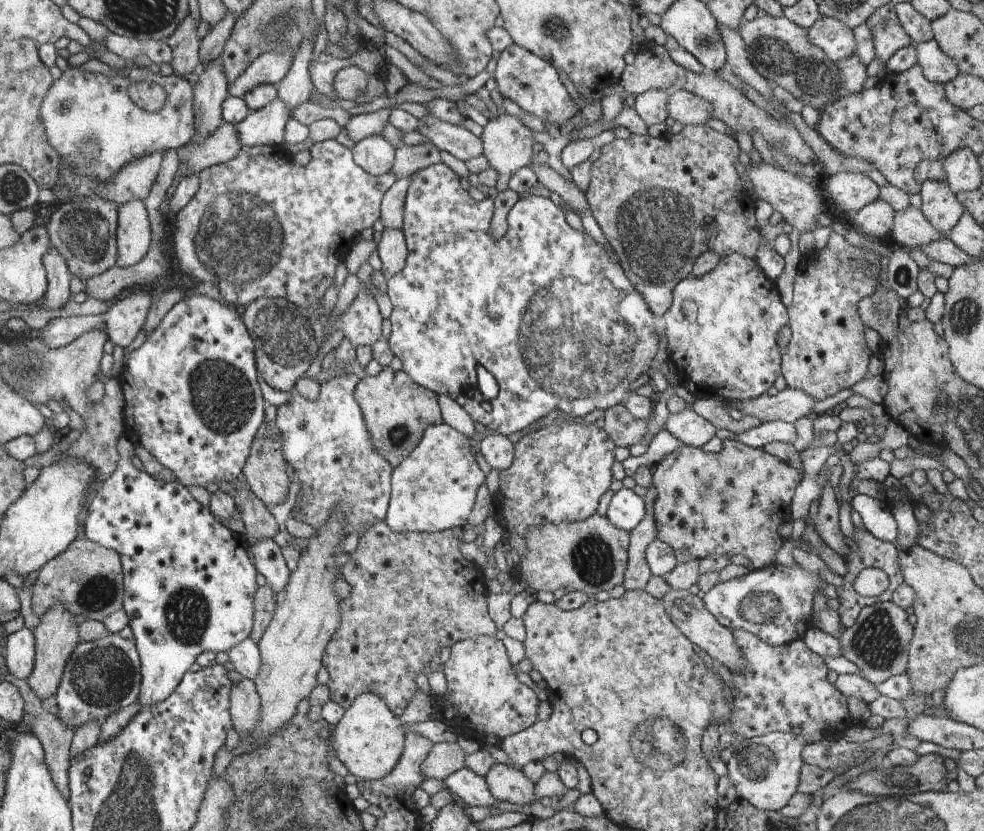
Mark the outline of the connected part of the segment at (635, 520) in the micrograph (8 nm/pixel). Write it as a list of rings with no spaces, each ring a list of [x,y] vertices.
[[[623,487],[612,493],[606,516],[615,528],[630,533],[645,518],[645,501],[633,490]]]

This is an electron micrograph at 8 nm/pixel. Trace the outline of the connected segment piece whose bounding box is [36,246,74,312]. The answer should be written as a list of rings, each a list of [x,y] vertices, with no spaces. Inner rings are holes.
[[[51,246],[44,259],[46,273],[49,274],[49,292],[46,300],[37,303],[36,310],[48,312],[65,306],[71,299],[71,280],[74,277],[68,269],[65,259]]]

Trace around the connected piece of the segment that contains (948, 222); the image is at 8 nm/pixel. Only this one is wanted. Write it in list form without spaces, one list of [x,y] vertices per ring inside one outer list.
[[[925,181],[919,191],[922,215],[942,235],[948,236],[965,211],[945,181]]]

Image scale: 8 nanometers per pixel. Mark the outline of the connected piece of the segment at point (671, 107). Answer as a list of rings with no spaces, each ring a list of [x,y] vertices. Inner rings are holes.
[[[687,91],[669,96],[667,112],[675,121],[684,125],[705,125],[711,116],[711,105],[702,98]]]

